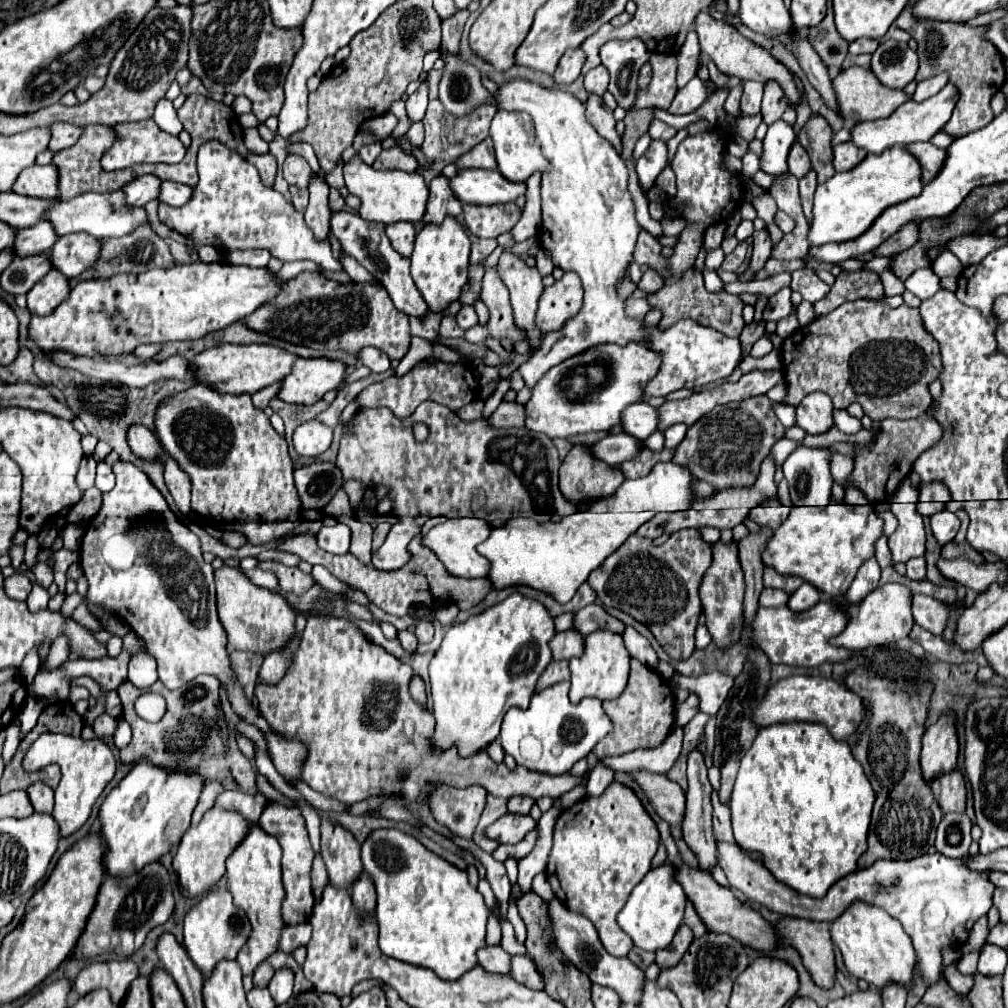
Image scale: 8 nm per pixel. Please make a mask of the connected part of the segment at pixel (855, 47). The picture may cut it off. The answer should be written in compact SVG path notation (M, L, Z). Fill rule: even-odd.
M860 38L850 42L850 54L872 54L878 48L878 40L870 40L870 38Z

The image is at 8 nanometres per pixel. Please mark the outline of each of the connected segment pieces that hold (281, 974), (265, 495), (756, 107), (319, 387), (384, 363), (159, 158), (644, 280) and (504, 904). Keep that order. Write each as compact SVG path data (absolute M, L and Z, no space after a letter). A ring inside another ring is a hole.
M282 966L272 976L272 980L268 984L268 990L274 996L276 1004L284 1004L292 996L292 986L294 986L294 972L292 972L292 968Z
M198 382L160 402L154 414L154 426L164 452L172 456L192 480L192 510L216 530L242 532L244 528L242 534L248 542L268 544L284 538L302 522L302 504L294 484L294 466L288 444L272 428L268 416L252 404L250 394L226 394Z
M744 80L744 94L742 94L742 114L756 114L760 112L760 102L762 102L762 82L754 82L754 80Z
M326 356L298 358L292 372L282 380L278 396L290 404L314 404L328 390L336 390L348 366Z
M360 348L358 350L358 358L364 366L368 366L372 372L384 372L390 368L390 360L384 352L380 352L378 348Z
M140 120L140 122L130 122L130 124L116 124L114 126L116 134L118 134L118 142L112 144L112 148L102 156L102 168L108 170L118 170L118 168L128 168L134 166L138 162L166 162L166 164L176 164L184 158L186 148L184 144L178 140L178 136L172 136L164 130L160 130L154 120Z
M648 270L648 272L642 274L642 278L638 282L638 288L644 290L644 292L656 292L656 290L662 288L662 284L664 284L662 278L654 270Z
M453 836L452 841L456 842L456 845L471 851L474 857L485 866L486 878L496 899L500 902L502 920L506 921L511 885L504 864L494 860L491 855L480 849L472 840Z

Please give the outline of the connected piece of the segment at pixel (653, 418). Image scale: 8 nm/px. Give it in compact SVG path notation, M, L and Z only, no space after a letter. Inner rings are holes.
M628 342L626 346L598 344L566 358L550 368L534 386L532 396L526 402L526 428L542 432L548 438L570 438L576 434L610 430L618 426L622 418L624 432L646 440L660 424L658 408L644 402L646 386L658 374L660 364L660 352L644 348L638 342Z

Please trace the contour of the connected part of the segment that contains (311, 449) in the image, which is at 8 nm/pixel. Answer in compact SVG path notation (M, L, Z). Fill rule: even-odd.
M308 420L294 430L294 448L300 456L316 458L328 450L332 442L332 428L324 426L318 420Z

